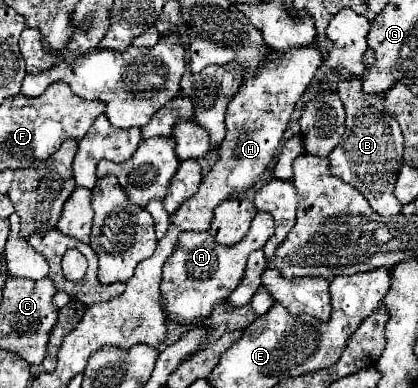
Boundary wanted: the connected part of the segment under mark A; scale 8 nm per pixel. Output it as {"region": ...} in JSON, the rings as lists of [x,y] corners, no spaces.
{"region":[[[258,212],[250,232],[242,242],[234,246],[222,246],[208,232],[184,232],[174,246],[174,252],[164,262],[164,280],[162,296],[166,296],[166,314],[176,322],[194,322],[206,318],[212,312],[212,306],[226,300],[230,292],[240,284],[246,268],[246,258],[250,252],[264,248],[264,244],[274,234],[274,220],[268,212]]]}

